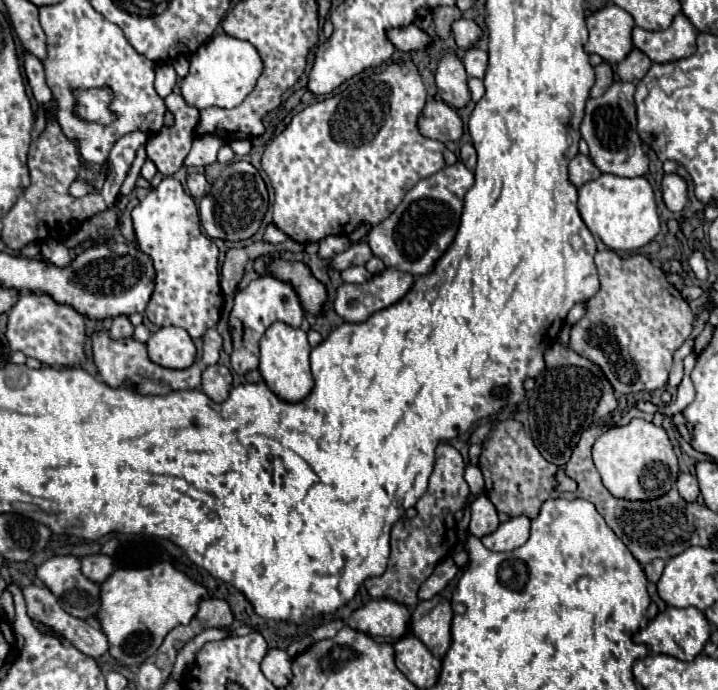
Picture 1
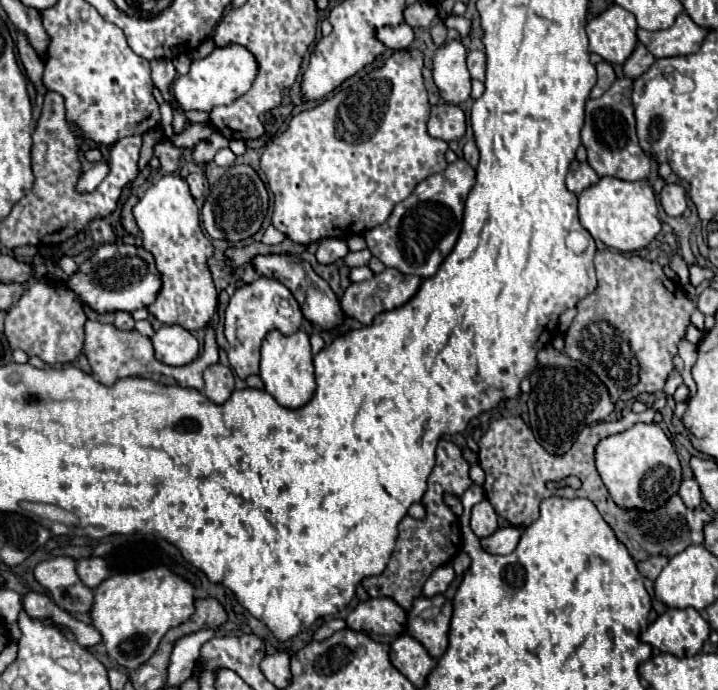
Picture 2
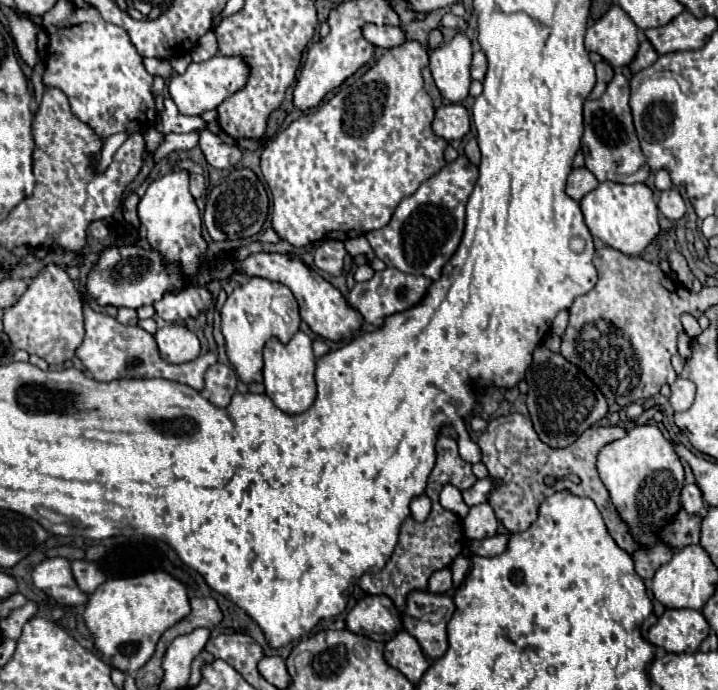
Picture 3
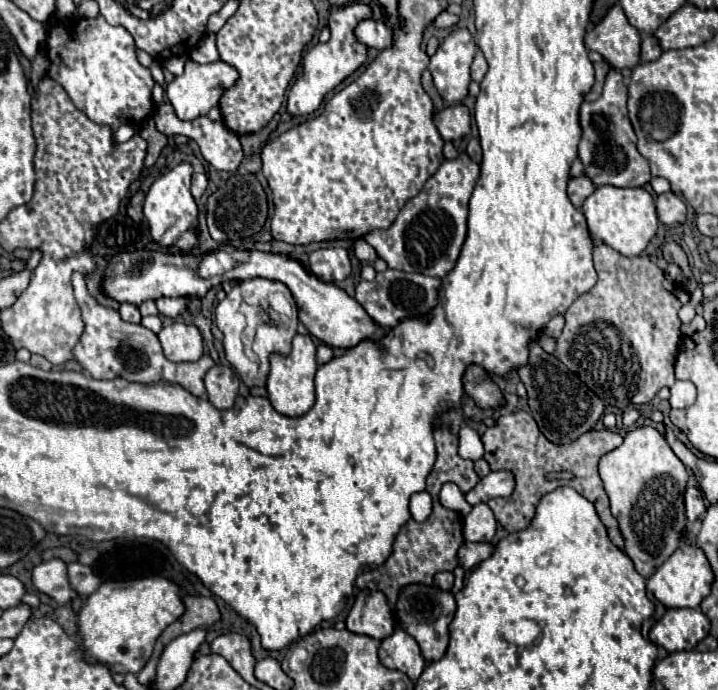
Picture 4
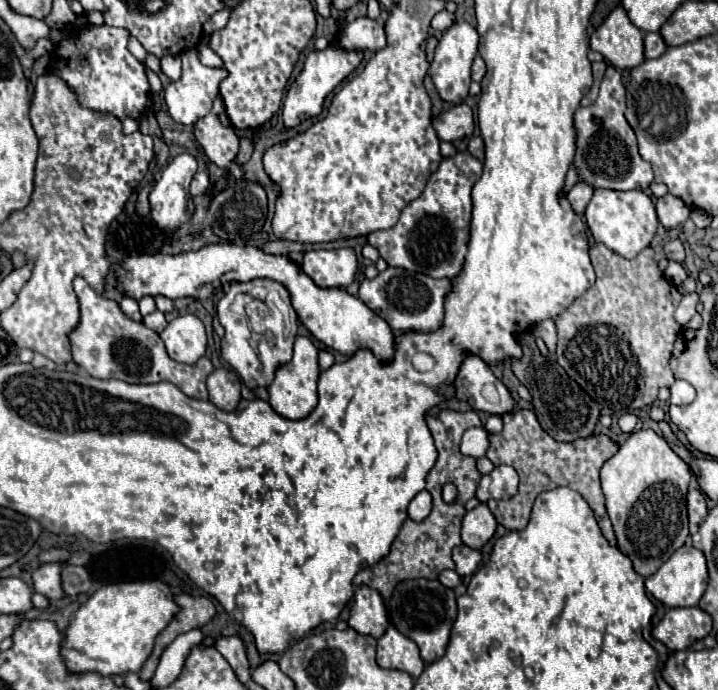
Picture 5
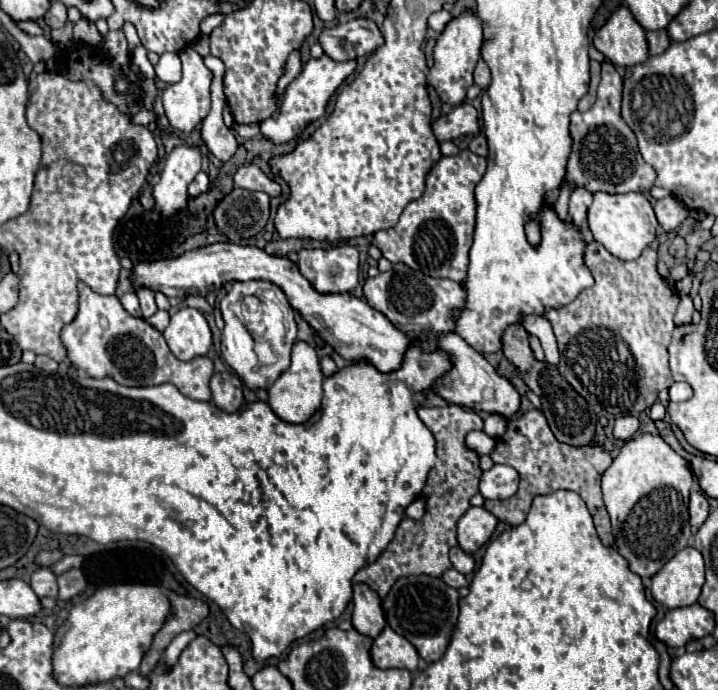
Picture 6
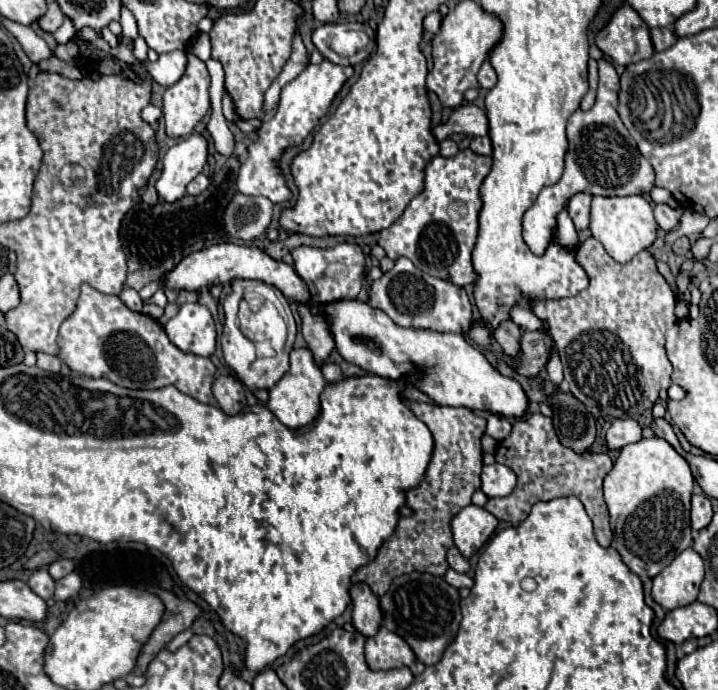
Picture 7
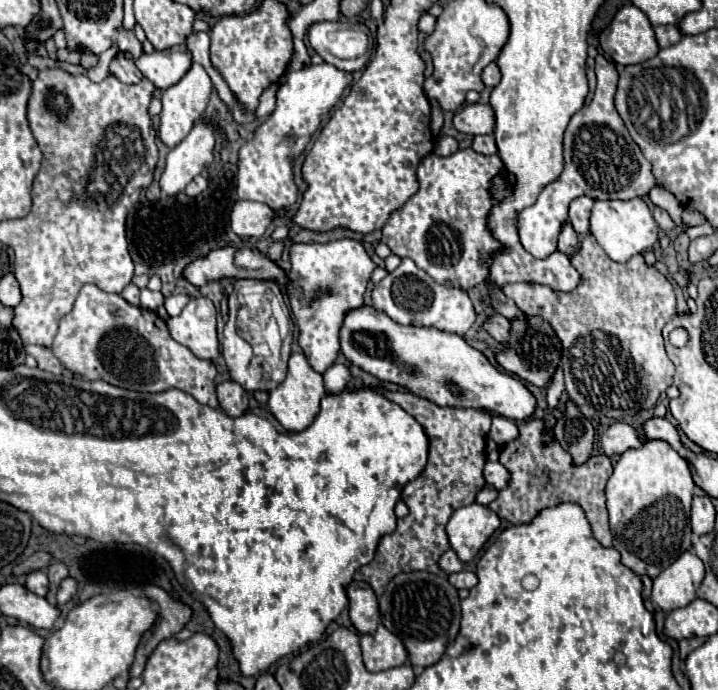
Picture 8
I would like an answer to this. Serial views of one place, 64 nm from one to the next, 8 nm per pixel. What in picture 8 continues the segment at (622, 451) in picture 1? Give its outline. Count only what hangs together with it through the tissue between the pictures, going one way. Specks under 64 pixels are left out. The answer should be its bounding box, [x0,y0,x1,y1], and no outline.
[606,440,694,578]

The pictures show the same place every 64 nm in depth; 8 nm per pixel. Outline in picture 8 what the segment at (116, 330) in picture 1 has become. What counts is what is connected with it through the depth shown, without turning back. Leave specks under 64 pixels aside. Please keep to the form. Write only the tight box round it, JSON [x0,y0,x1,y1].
[120,284,140,306]

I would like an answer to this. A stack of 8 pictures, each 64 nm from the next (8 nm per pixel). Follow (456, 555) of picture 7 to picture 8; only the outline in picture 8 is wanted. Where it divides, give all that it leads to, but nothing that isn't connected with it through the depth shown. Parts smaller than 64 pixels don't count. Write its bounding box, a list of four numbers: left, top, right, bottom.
[440,548,464,572]

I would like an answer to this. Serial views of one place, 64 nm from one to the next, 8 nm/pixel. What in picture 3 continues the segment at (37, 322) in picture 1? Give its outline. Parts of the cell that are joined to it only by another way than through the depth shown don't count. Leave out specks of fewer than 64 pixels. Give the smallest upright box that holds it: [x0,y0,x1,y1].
[4,266,84,366]

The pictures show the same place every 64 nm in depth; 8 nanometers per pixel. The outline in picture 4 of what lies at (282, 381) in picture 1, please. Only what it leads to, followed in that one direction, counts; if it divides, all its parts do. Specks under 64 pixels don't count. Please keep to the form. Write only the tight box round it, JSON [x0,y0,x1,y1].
[266,334,316,416]

